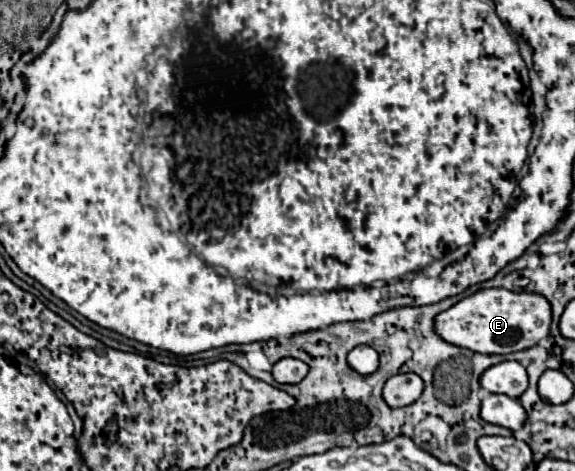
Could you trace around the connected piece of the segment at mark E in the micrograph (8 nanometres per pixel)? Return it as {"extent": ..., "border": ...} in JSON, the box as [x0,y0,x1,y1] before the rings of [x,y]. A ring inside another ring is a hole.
{"extent":[435,288,551,354],"border":[[[505,288],[479,290],[435,318],[435,332],[455,344],[481,354],[509,354],[527,350],[549,336],[551,304],[535,292],[509,292]]]}

